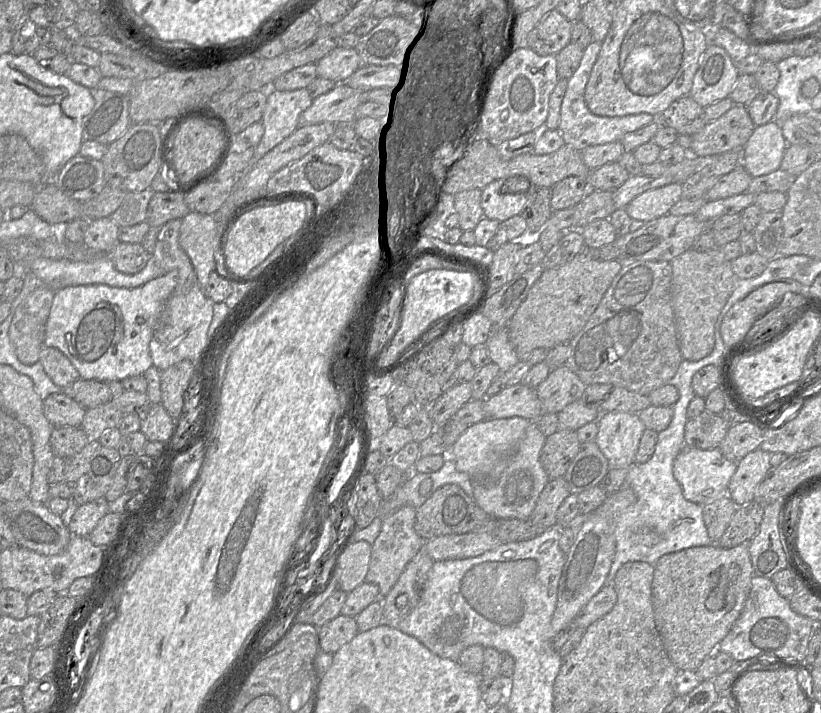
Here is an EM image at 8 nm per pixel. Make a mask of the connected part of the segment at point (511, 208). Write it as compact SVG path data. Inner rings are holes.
M497 179L482 189L481 206L484 217L503 222L521 214L529 200L528 193L503 194L505 179Z

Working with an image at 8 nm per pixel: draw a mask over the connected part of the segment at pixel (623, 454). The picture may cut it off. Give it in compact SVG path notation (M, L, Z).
M603 412L597 423L595 442L606 457L609 469L628 469L634 463L646 429L638 414Z

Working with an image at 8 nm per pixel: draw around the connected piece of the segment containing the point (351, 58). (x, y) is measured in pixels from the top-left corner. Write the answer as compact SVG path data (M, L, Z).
M336 47L316 63L317 77L344 83L360 67L355 48Z

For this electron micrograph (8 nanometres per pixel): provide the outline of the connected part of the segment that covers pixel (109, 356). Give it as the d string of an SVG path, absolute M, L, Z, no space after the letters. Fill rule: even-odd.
M172 270L135 288L91 284L56 290L46 323L43 345L60 350L84 380L122 381L127 377L143 375L153 365L149 343L165 303L174 292L177 283L178 272Z

